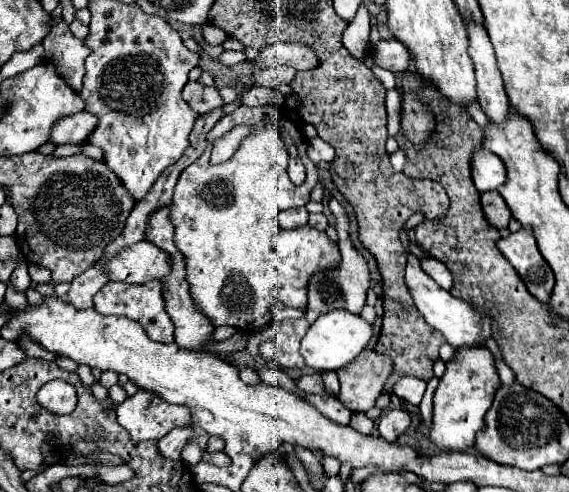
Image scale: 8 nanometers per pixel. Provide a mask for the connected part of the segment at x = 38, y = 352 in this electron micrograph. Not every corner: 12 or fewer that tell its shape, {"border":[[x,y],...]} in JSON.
{"border":[[22,335],[17,343],[27,357],[55,362],[59,353],[49,352]]}

